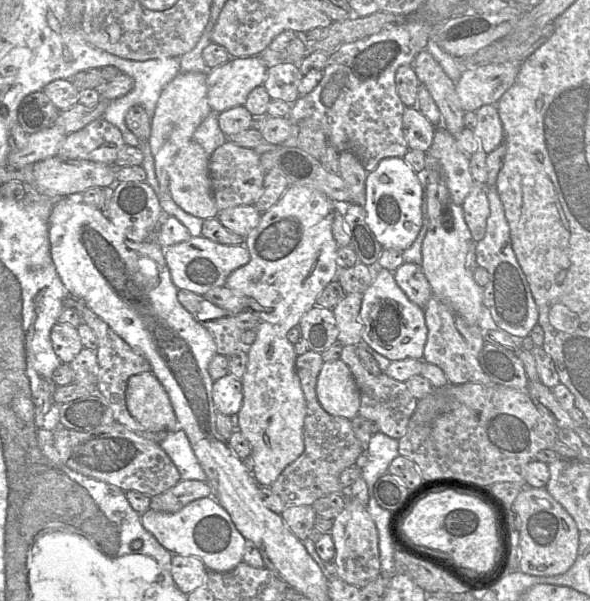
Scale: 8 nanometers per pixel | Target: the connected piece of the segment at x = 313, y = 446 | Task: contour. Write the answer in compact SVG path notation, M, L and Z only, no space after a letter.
M311 350L297 356L296 359L296 371L306 401L303 425L304 451L270 486L286 507L311 506L319 498L332 493L341 493L343 489L339 479L341 472L355 465L357 458L363 452L353 433L351 420L328 414L317 399L317 377L323 364L321 354Z

